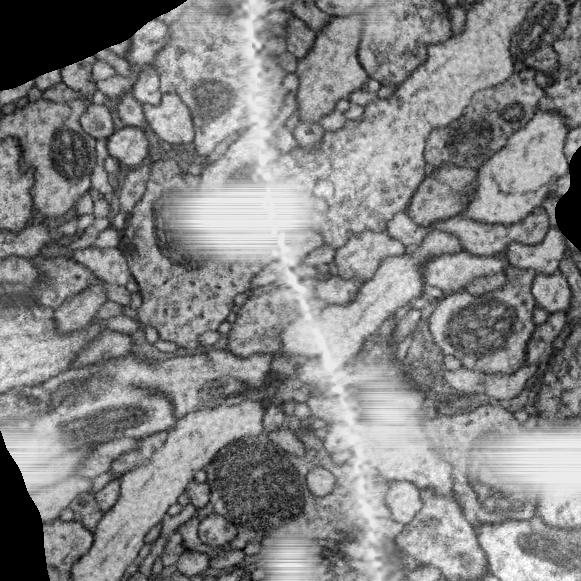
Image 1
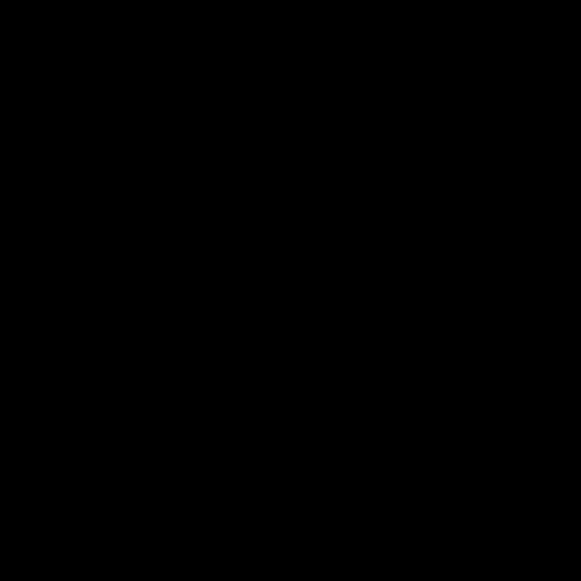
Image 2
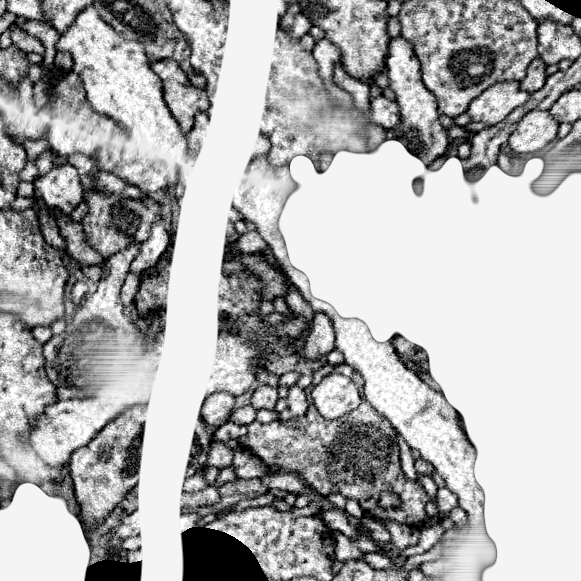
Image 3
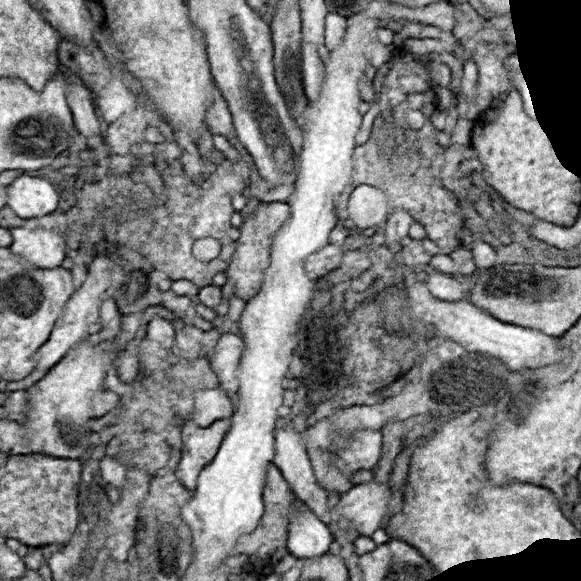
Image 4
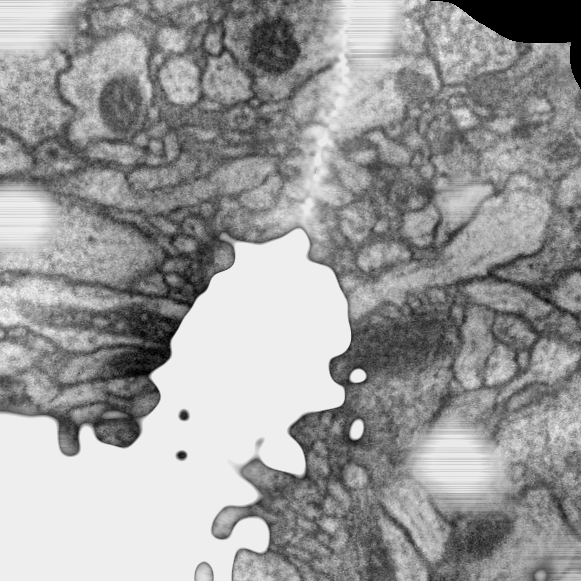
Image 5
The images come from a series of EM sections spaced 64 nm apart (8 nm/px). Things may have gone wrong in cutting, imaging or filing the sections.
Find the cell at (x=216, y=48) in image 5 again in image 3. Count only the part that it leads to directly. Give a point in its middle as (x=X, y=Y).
(x=535, y=79)

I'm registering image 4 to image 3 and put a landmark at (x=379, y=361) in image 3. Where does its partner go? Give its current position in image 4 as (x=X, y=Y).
(x=315, y=197)

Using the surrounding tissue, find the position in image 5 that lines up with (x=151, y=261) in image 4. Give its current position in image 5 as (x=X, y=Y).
(x=271, y=185)

